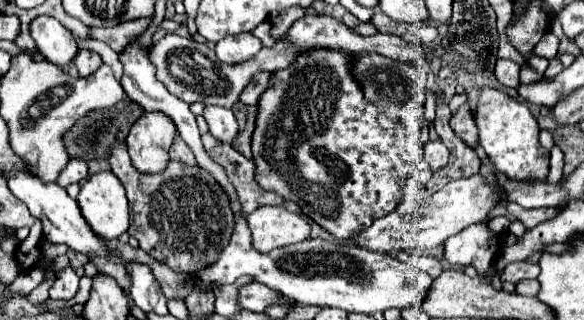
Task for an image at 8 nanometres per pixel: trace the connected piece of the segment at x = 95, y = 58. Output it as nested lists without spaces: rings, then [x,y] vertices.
[[[79,49],[77,55],[73,57],[73,63],[77,65],[81,77],[89,77],[91,73],[95,73],[101,67],[101,57],[97,53],[93,53],[93,51]]]

